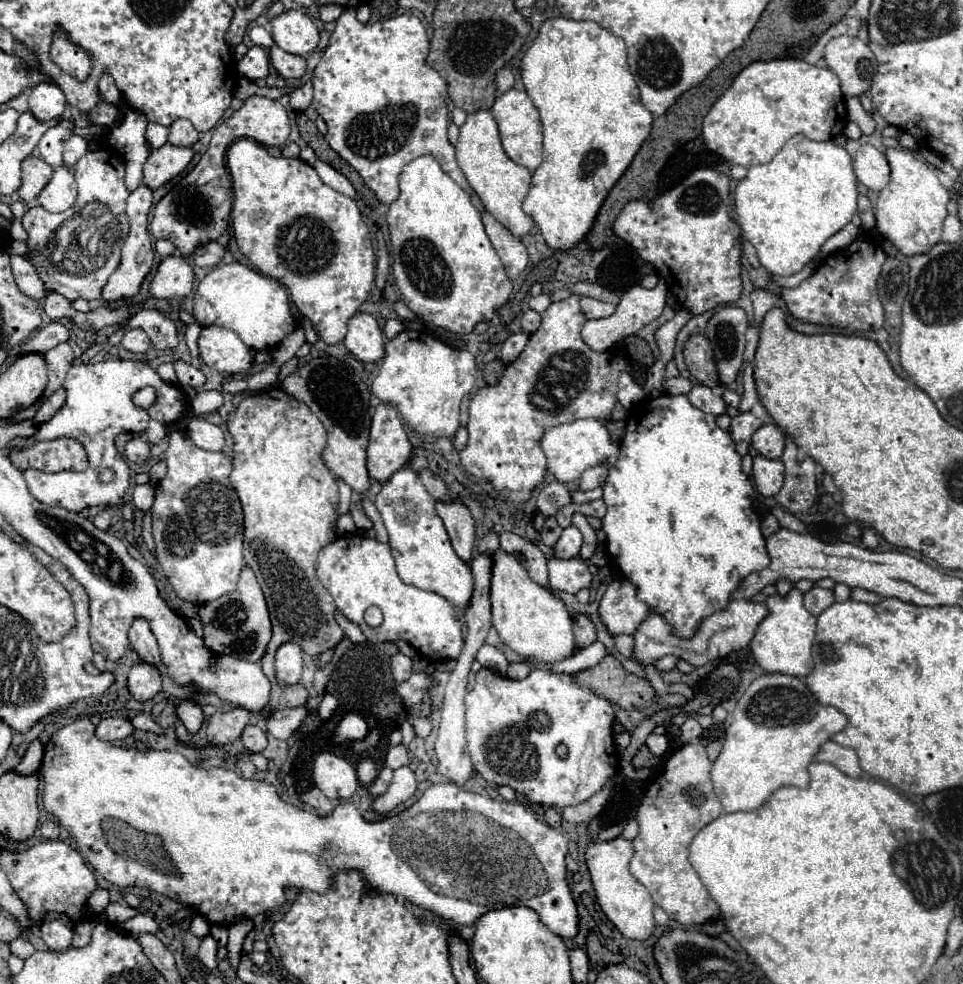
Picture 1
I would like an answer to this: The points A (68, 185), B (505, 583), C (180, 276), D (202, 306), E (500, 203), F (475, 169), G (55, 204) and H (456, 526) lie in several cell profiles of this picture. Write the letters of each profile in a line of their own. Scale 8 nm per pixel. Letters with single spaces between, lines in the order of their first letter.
A G
B
C
D
E F
H

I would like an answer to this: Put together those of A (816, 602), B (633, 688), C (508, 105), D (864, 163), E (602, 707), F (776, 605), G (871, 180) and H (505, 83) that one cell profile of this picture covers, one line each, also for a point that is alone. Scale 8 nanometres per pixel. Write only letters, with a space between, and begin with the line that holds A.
A
B
C
D G
E
F
H

